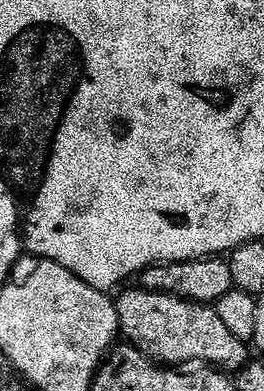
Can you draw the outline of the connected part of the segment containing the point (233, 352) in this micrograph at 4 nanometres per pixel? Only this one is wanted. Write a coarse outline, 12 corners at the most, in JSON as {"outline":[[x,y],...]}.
{"outline":[[138,287],[115,301],[120,334],[164,367],[231,371],[248,342],[214,307]]}

